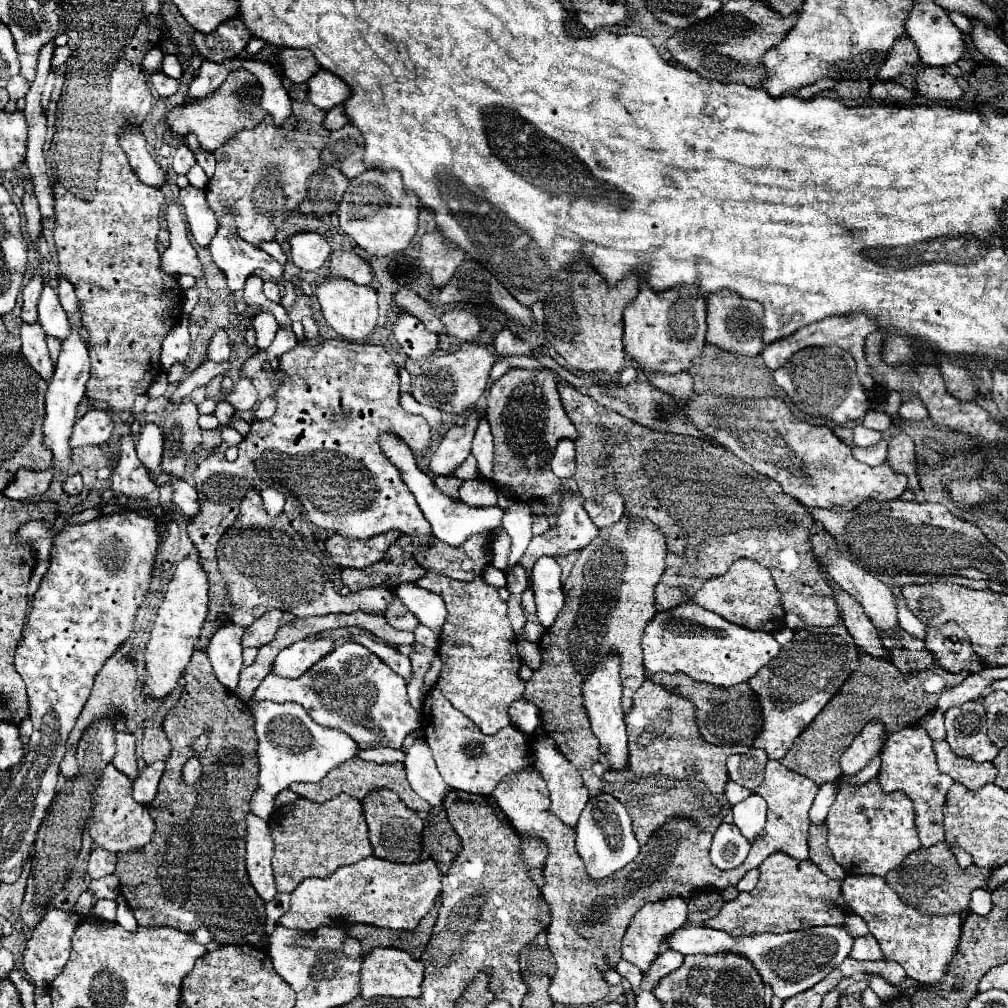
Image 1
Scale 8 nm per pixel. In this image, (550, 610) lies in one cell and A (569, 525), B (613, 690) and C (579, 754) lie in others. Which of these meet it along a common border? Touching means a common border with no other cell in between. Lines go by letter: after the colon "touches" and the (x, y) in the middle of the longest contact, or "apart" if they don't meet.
A: touches (536, 561)
B: apart
C: touches (560, 608)

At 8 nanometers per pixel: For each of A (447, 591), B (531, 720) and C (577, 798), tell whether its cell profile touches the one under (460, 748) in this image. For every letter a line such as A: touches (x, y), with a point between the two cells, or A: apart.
A: touches (467, 715)
B: touches (521, 729)
C: touches (531, 751)

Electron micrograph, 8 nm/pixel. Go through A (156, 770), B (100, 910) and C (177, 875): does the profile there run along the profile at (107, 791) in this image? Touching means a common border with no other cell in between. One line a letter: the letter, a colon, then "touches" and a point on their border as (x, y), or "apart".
A: touches (133, 797)
B: apart
C: touches (150, 838)

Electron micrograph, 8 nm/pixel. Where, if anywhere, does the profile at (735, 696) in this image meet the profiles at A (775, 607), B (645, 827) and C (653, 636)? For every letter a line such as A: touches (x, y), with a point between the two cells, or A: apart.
A: apart
B: touches (694, 714)
C: touches (697, 680)

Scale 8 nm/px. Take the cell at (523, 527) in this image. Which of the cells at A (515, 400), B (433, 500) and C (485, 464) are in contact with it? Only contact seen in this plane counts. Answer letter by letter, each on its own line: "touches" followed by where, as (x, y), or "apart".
A: touches (522, 501)
B: touches (501, 520)
C: apart

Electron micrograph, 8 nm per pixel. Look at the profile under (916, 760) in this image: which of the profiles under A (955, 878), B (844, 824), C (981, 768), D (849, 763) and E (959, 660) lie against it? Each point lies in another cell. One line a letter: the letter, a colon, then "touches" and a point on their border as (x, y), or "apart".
A: touches (933, 845)
B: touches (911, 804)
C: touches (937, 765)
D: touches (884, 744)
E: apart

